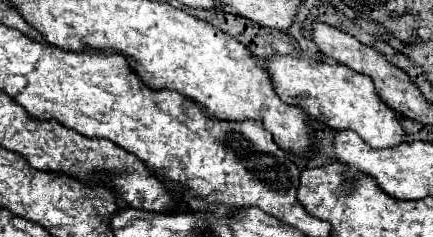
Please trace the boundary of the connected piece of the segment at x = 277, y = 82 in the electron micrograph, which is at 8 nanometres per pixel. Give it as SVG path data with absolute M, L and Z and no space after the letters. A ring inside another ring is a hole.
M273 56L265 62L265 68L283 102L301 106L313 120L329 124L331 130L355 130L373 148L391 148L405 142L405 130L399 122L401 116L393 108L387 108L369 76L337 62L297 60L291 56ZM301 94L307 94L307 98L301 98Z

